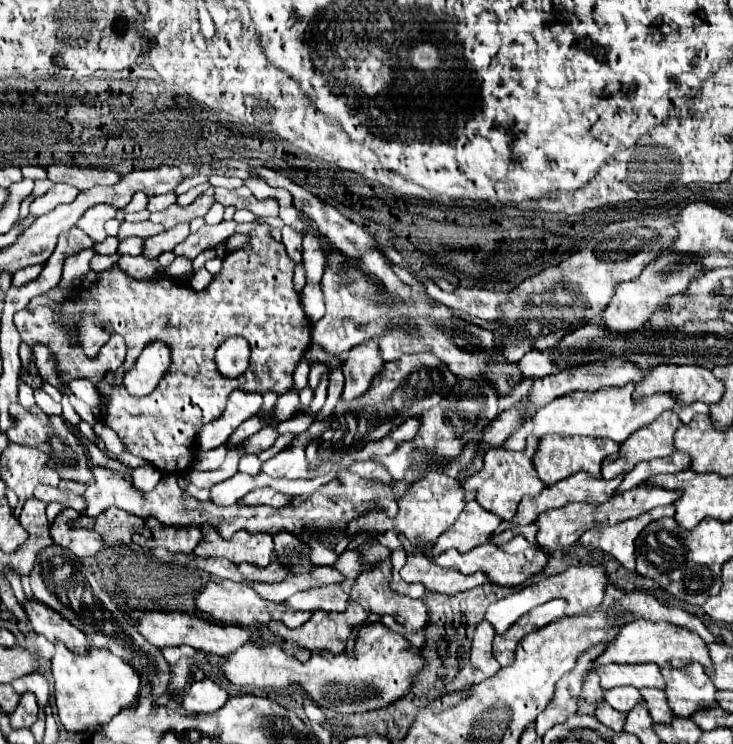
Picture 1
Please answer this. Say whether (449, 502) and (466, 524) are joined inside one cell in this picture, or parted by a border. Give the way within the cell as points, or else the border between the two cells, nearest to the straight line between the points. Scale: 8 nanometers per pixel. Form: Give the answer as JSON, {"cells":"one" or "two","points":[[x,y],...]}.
{"cells":"two","points":[[434,543],[436,543],[436,540],[458,519],[460,512],[462,512],[462,510],[465,510],[465,505],[470,500],[475,499]]}

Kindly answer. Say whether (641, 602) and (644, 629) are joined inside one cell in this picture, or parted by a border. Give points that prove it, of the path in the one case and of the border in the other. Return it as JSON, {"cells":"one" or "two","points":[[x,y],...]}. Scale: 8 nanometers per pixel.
{"cells":"two","points":[[633,618],[651,620],[652,622],[664,621],[687,628],[692,632],[696,632],[709,645]]}

